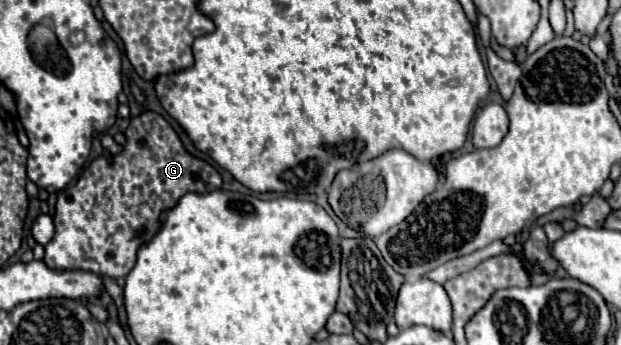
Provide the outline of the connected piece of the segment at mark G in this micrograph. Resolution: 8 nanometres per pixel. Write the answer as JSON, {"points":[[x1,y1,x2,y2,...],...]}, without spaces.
{"points":[[155,112,131,120,127,142,113,162,105,156,85,168,79,182,57,198,55,236,45,246,43,262,51,270,85,270,121,278,135,266,137,250,157,234,159,216,173,208,187,192,205,194,221,188,217,170,191,156,169,122]]}

